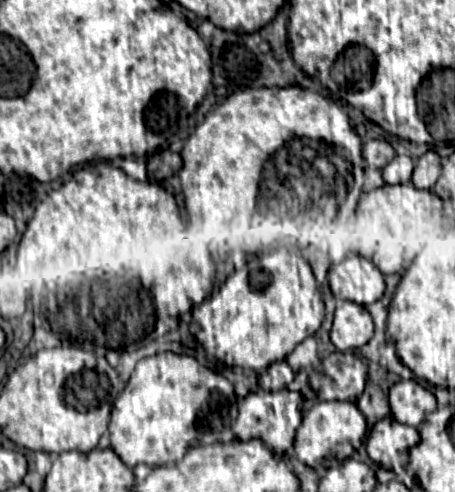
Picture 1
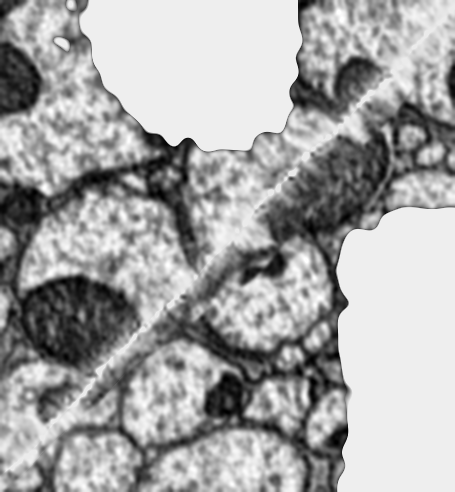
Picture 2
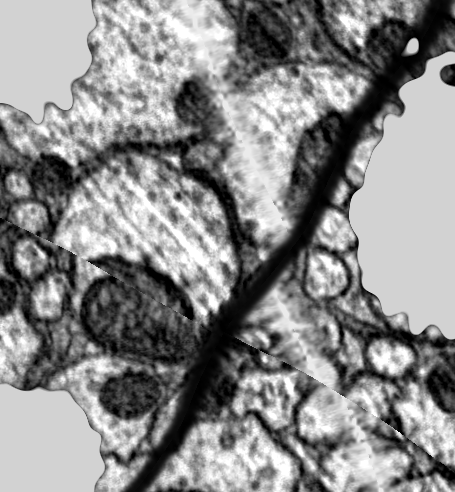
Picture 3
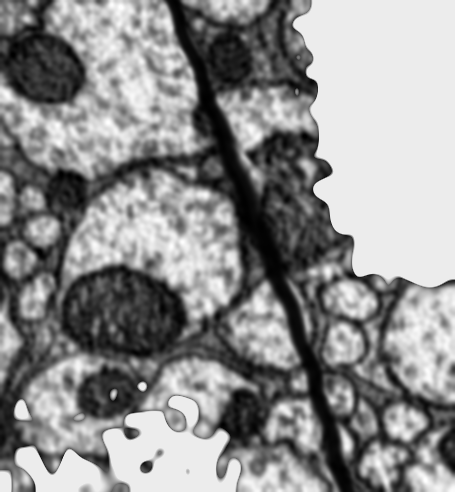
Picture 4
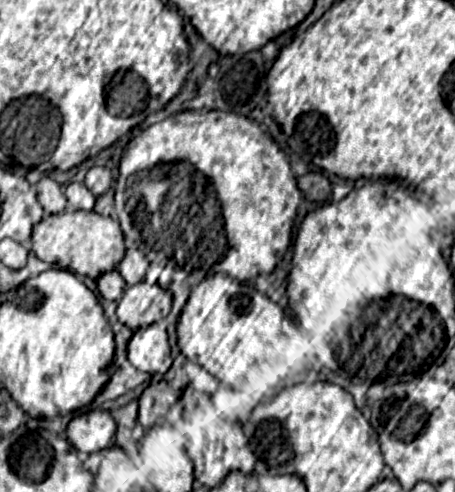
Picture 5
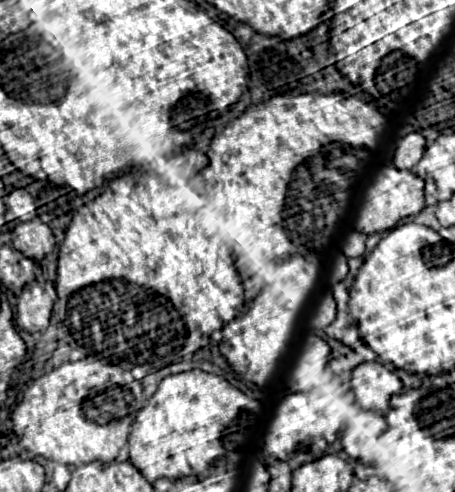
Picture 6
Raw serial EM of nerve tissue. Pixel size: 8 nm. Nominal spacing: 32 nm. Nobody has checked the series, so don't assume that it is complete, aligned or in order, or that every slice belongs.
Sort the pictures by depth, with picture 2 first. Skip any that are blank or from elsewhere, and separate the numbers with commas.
2, 6, 1, 4, 3, 5

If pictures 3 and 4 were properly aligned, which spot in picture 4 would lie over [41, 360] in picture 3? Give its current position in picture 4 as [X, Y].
[23, 362]

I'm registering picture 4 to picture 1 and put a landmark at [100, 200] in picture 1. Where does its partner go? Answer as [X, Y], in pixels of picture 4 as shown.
[148, 201]

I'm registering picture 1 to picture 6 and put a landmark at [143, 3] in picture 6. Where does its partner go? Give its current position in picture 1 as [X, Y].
[116, 5]

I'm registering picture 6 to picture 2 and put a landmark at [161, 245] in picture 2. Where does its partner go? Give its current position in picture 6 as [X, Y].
[201, 242]

